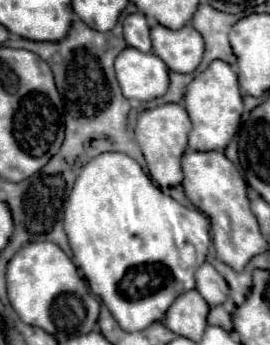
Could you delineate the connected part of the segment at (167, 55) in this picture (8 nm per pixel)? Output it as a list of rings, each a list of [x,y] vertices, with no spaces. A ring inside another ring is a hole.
[[[155,24],[151,28],[153,54],[157,54],[173,72],[193,72],[203,58],[203,36],[191,26],[181,30],[167,30]]]

